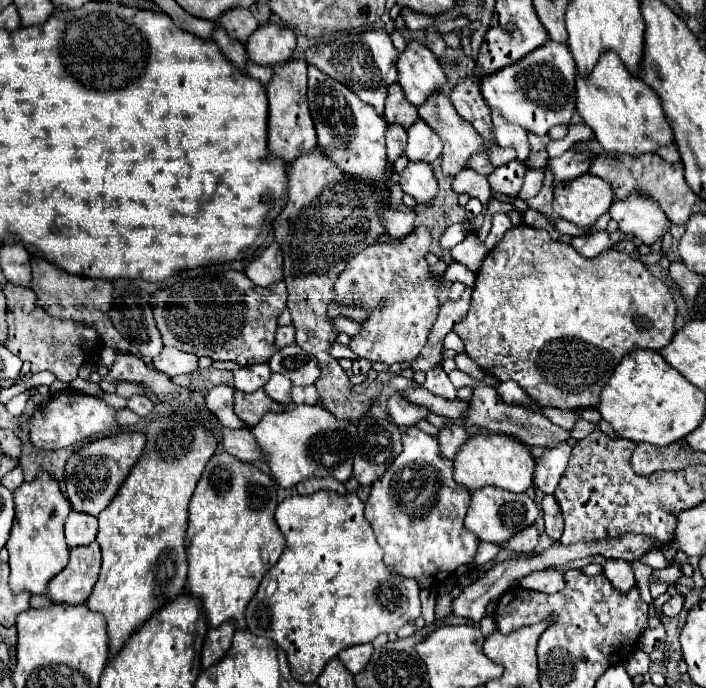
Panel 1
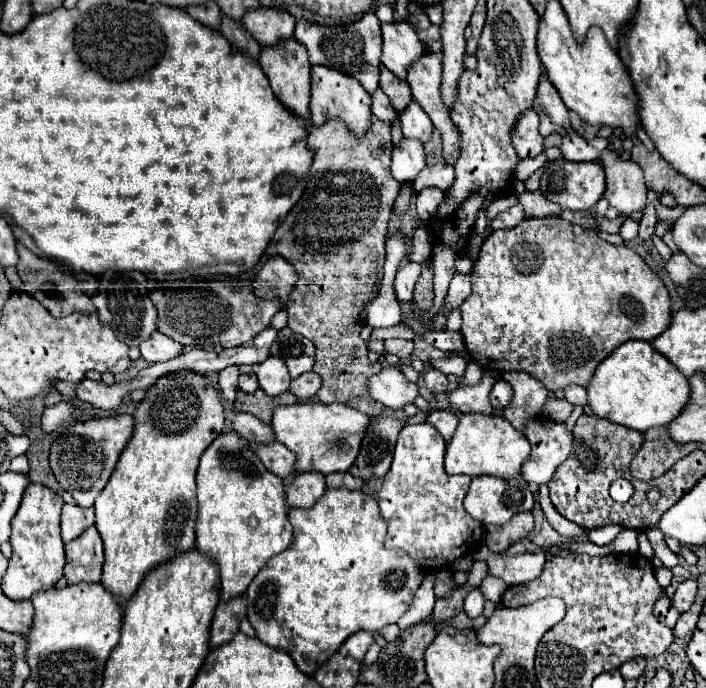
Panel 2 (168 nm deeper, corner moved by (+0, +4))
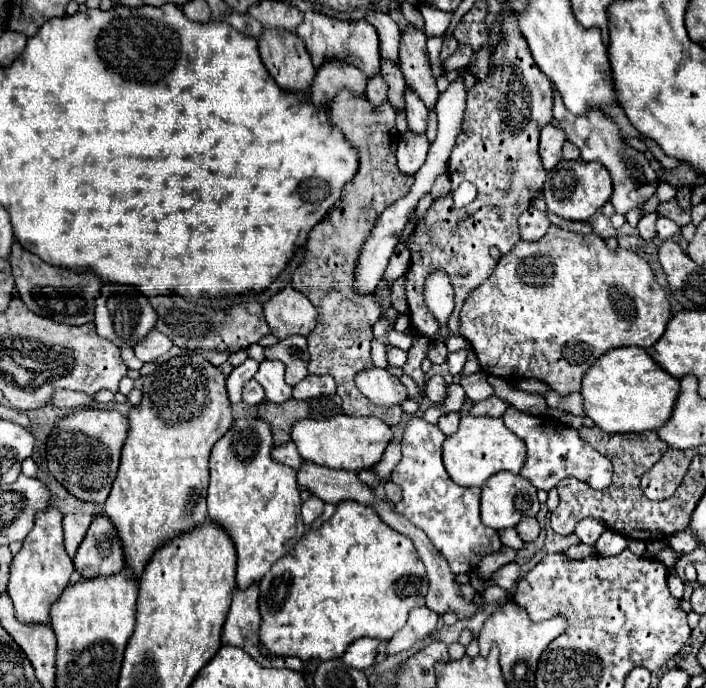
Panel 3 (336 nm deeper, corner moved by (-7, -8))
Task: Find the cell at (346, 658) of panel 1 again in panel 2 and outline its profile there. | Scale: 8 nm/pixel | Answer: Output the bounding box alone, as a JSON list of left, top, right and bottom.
[339,632,375,660]

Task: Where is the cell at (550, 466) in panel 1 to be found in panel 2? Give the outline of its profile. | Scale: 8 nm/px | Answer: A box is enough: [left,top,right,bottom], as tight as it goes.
[521,416,597,484]

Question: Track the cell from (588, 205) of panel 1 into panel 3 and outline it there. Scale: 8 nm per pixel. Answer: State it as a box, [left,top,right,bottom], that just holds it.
[542,160,612,220]

